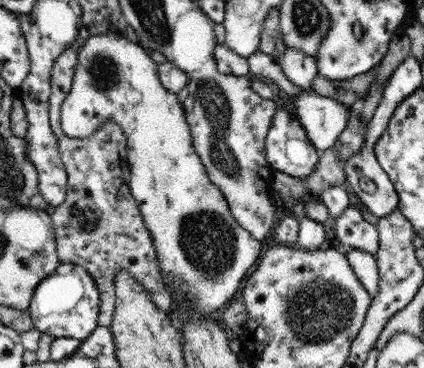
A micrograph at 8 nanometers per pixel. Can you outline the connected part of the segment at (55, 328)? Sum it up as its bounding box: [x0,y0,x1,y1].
[28,263,100,342]

